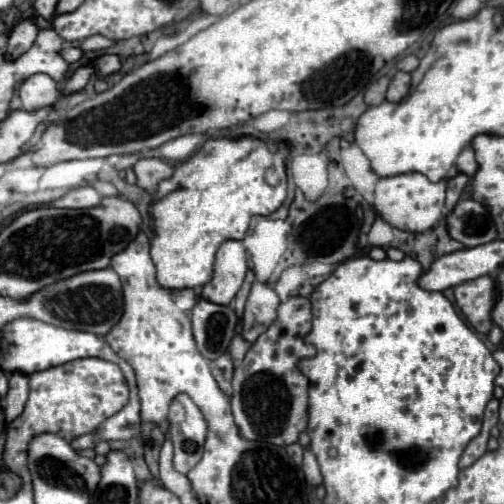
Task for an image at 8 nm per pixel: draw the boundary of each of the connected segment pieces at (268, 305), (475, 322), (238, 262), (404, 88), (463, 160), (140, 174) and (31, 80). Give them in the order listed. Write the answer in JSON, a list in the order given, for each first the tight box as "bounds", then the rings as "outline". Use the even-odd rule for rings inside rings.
[{"bounds":[242,283,280,343],"outline":[[[252,283],[252,291],[246,301],[244,321],[242,321],[242,337],[248,343],[254,343],[276,319],[276,309],[280,305],[278,295],[266,283]]]},{"bounds":[454,275,494,333],"outline":[[[490,275],[478,277],[472,281],[466,281],[458,287],[454,287],[454,297],[456,305],[468,319],[468,323],[478,331],[478,333],[490,333],[494,327],[490,319],[490,309],[494,305],[494,279]]]},{"bounds":[202,239,248,305],"outline":[[[236,239],[224,241],[216,253],[212,279],[202,287],[202,297],[212,303],[228,305],[238,293],[246,277],[246,271],[248,271],[248,261],[242,241]]]},{"bounds":[386,71,410,101],"outline":[[[398,71],[390,85],[388,85],[388,93],[386,93],[386,99],[388,101],[400,101],[406,93],[408,93],[408,87],[410,87],[410,73],[402,73]]]},{"bounds":[456,145,476,175],"outline":[[[470,145],[464,147],[462,153],[458,155],[456,159],[456,171],[462,171],[466,175],[474,175],[474,171],[476,171],[476,159],[474,159],[474,151],[472,151]]]},{"bounds":[134,159,172,193],"outline":[[[140,159],[134,167],[136,173],[136,185],[146,189],[148,193],[154,193],[158,183],[172,175],[172,165],[162,159]]]},{"bounds":[18,75,58,109],"outline":[[[32,75],[18,89],[20,101],[24,109],[38,109],[46,105],[54,105],[58,101],[56,83],[48,75]]]}]

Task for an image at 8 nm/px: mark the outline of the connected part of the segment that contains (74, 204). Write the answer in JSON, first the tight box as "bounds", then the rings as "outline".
{"bounds":[52,187,100,209],"outline":[[[76,187],[68,191],[64,197],[52,201],[54,207],[68,207],[68,209],[88,209],[100,203],[100,195],[94,187]]]}

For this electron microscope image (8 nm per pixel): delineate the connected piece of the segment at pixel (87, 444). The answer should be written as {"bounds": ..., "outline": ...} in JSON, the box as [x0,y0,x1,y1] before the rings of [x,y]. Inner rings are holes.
{"bounds":[70,433,96,449],"outline":[[[86,433],[86,435],[76,437],[70,445],[72,445],[72,449],[92,449],[92,447],[94,447],[94,443],[96,443],[94,433]]]}

